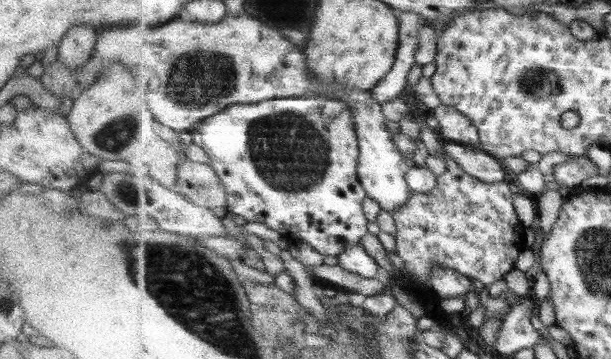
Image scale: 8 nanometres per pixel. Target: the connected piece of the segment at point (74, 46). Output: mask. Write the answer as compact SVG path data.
M92 25L71 26L58 44L58 61L62 61L69 69L80 68L94 52L97 33Z

